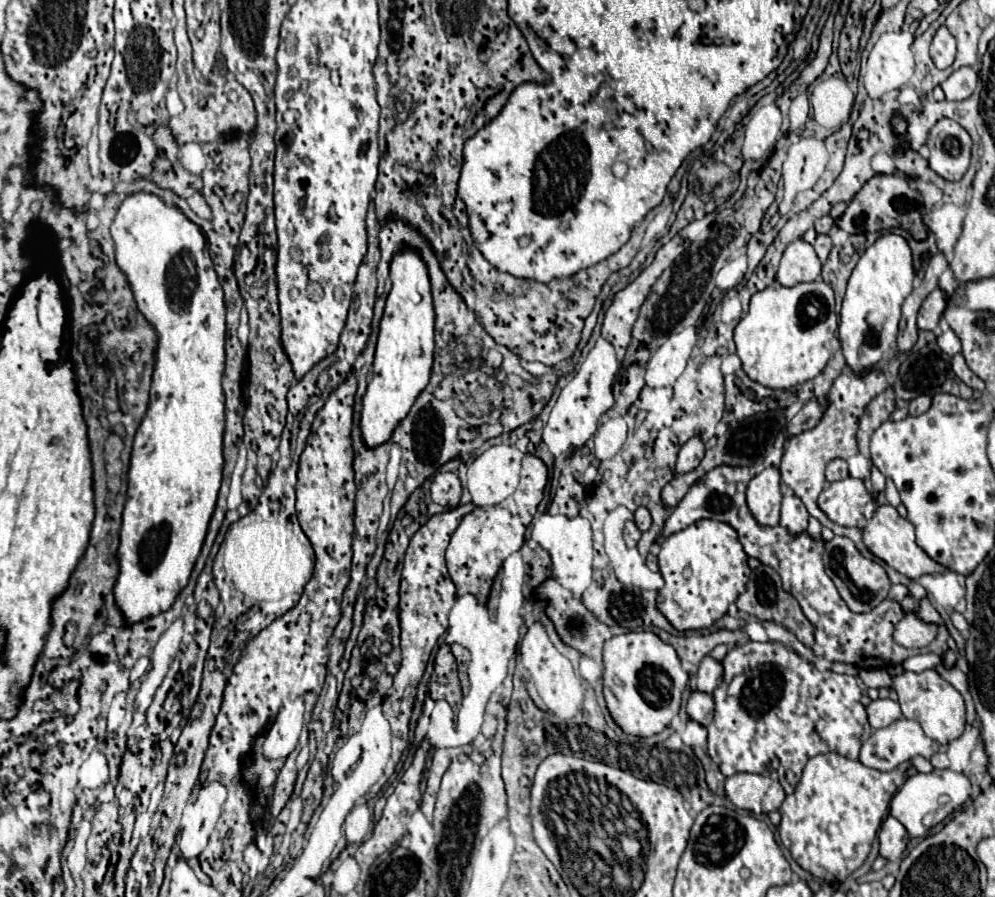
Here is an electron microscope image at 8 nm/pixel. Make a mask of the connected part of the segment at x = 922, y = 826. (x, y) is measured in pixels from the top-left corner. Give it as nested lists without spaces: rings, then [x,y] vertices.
[[[934,768],[930,774],[920,774],[918,772],[918,774],[910,776],[898,788],[898,792],[892,796],[890,814],[904,824],[904,828],[908,830],[908,834],[912,838],[926,836],[926,832],[932,826],[940,824],[956,808],[960,808],[970,798],[970,792],[972,792],[972,784],[970,784],[970,780],[962,772],[952,772],[950,768],[946,768],[946,770]]]

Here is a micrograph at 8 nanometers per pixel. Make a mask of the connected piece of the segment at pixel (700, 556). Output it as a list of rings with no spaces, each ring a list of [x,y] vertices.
[[[698,520],[690,524],[688,528],[668,536],[660,544],[660,554],[658,554],[658,568],[664,578],[664,588],[658,592],[656,598],[656,608],[666,616],[666,620],[680,632],[684,630],[702,630],[710,628],[716,620],[720,620],[732,602],[744,592],[746,582],[750,578],[750,566],[748,566],[748,556],[738,542],[738,534],[732,526],[716,520]]]

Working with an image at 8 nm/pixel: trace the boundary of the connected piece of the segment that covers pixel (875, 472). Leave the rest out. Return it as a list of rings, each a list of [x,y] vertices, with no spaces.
[[[876,468],[871,469],[871,483],[873,485],[873,497],[876,498],[877,495],[885,489],[886,477]]]

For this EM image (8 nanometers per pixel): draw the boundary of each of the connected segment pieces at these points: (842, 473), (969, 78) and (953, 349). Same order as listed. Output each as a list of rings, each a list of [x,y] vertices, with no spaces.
[[[832,460],[828,466],[826,466],[826,480],[828,482],[836,482],[836,480],[844,480],[848,478],[848,468],[846,468],[846,460]]]
[[[970,66],[954,70],[940,86],[948,100],[966,100],[978,85],[979,76]]]
[[[944,330],[944,332],[940,332],[938,338],[936,338],[936,342],[938,342],[940,350],[946,352],[948,356],[954,356],[954,354],[960,352],[960,340],[958,340],[958,336],[956,336],[952,330]]]

